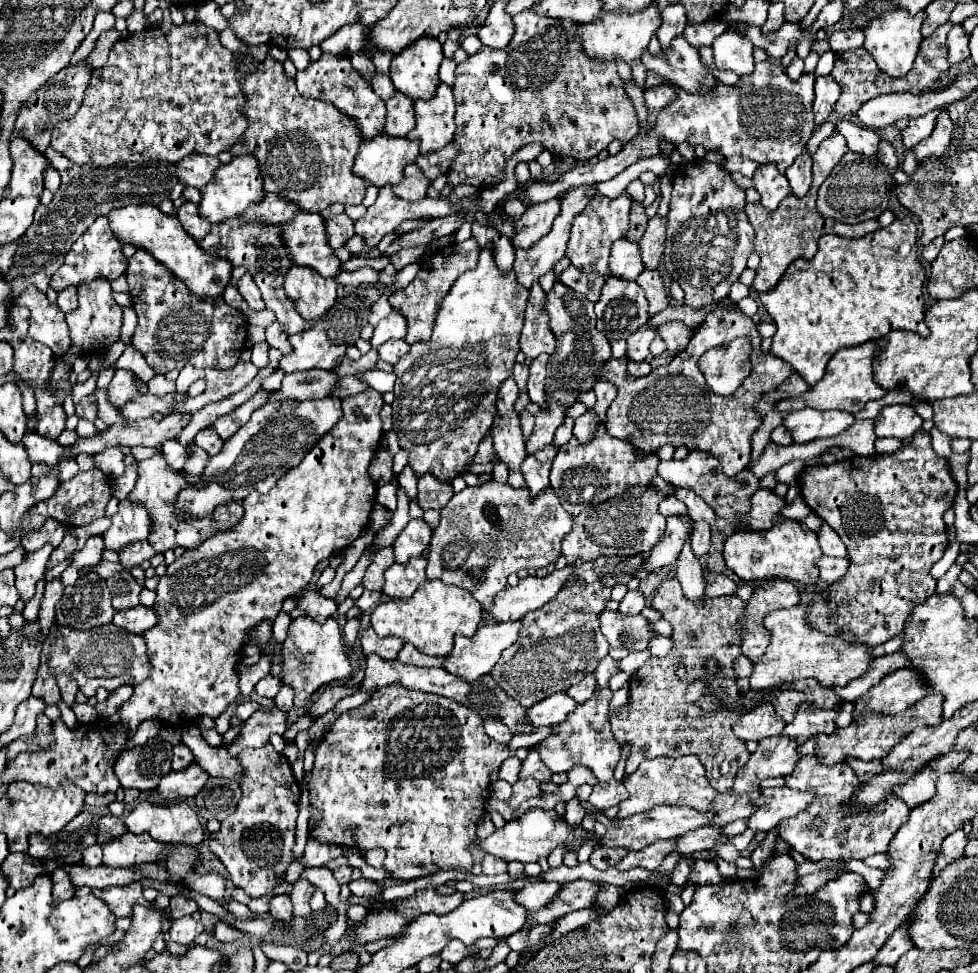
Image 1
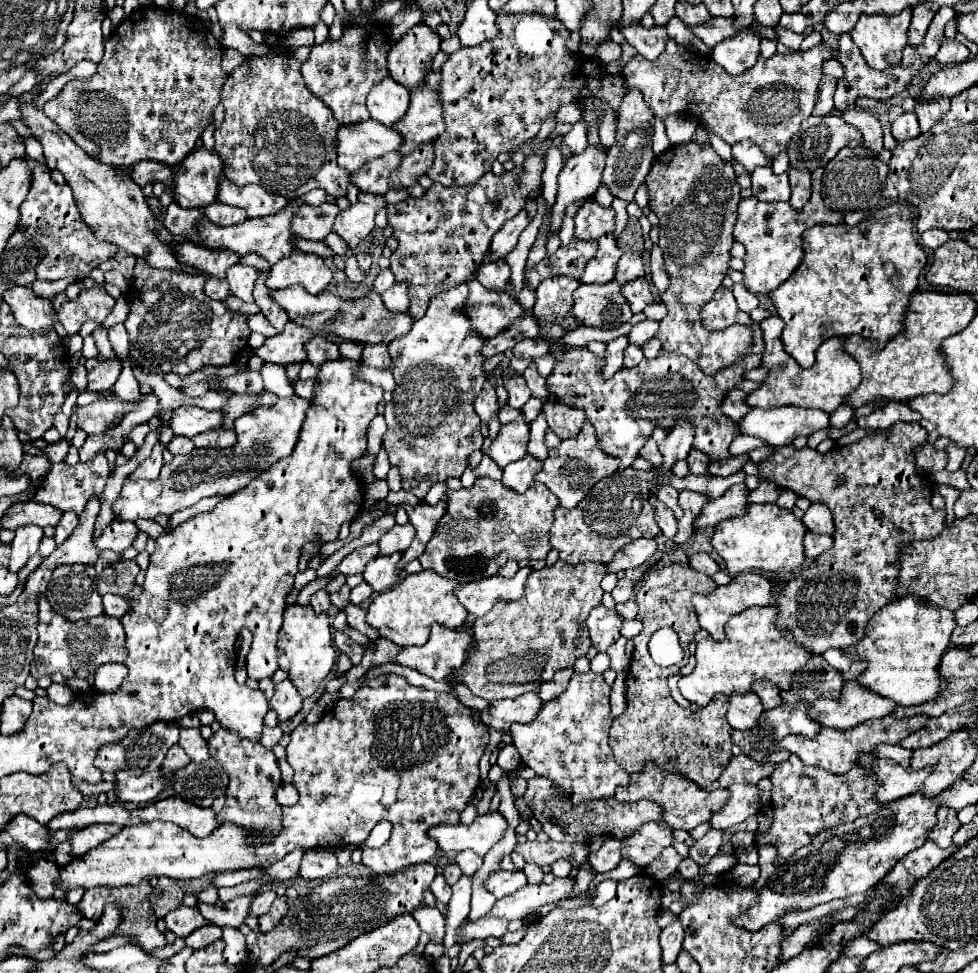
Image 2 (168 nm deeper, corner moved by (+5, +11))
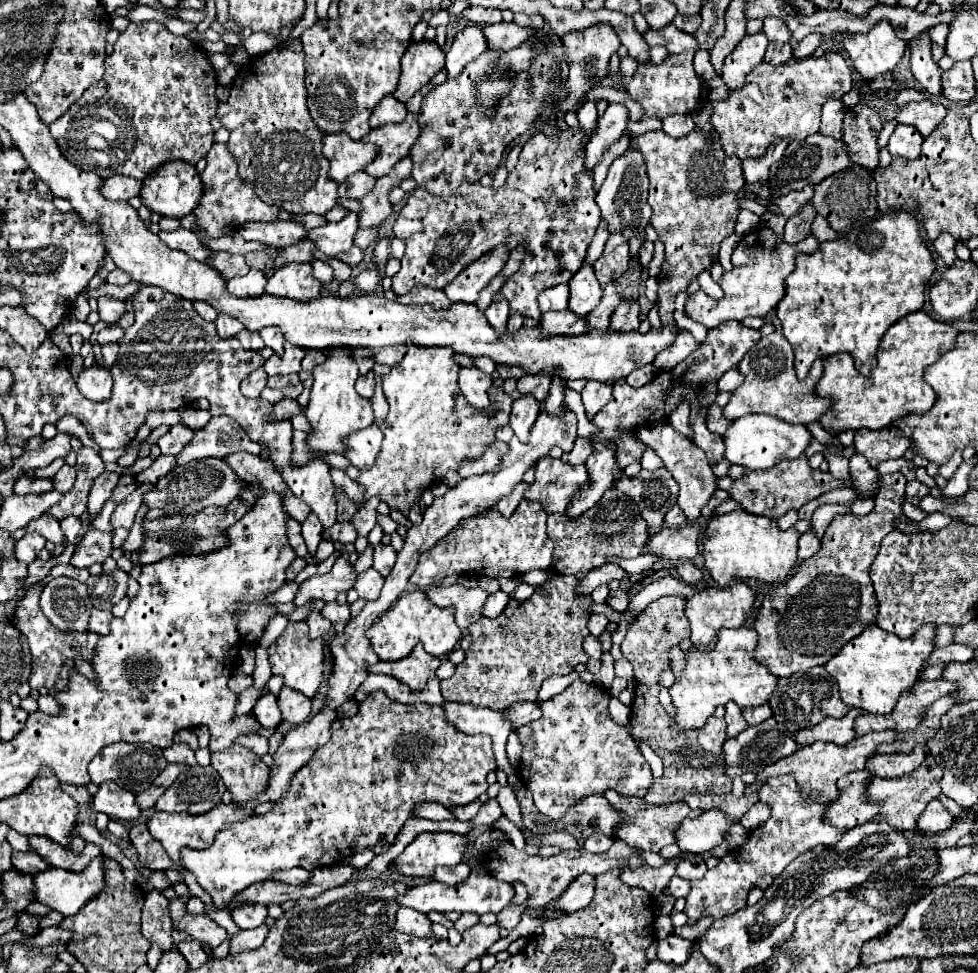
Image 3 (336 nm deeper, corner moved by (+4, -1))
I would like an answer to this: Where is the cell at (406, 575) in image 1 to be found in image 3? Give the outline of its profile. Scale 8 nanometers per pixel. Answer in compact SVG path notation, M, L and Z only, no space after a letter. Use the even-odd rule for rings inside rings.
M369 568L367 572L357 574L357 580L355 580L353 588L357 590L359 598L363 598L363 600L377 600L379 592L383 588L383 578L379 576L379 572Z

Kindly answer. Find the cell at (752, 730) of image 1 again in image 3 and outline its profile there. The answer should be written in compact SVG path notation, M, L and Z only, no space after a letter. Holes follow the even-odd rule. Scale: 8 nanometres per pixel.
M729 702L727 706L727 714L725 714L725 722L727 722L727 738L733 738L737 734L741 734L749 724L745 722L741 708L735 702Z

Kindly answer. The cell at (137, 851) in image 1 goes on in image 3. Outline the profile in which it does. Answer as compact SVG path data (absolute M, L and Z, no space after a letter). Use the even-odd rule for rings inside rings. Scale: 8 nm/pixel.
M29 836L29 846L33 852L37 852L49 866L63 868L69 872L81 872L89 866L93 858L97 858L101 852L95 844L87 844L81 854L73 854L67 848L61 848L53 840L47 840L45 836Z

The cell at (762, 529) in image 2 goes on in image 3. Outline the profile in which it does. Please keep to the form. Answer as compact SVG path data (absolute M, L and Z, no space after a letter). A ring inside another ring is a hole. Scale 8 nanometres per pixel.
M733 510L707 522L701 534L703 564L719 586L731 586L751 578L771 584L783 582L795 568L797 540L799 532L795 528L779 530L775 520L767 520L765 516L751 516L743 510Z

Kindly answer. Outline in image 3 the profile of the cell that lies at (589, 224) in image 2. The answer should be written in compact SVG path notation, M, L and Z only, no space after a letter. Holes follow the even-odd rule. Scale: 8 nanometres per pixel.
M593 266L579 268L577 274L569 280L569 286L571 286L571 294L569 294L567 310L579 318L591 312L591 308L595 308L595 304L599 304L603 296L601 284L593 274Z

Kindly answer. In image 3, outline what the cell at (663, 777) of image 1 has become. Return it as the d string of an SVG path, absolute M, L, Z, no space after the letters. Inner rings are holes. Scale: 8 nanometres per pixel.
M605 792L603 794L609 804L613 804L615 810L619 810L623 814L625 820L619 822L619 828L615 830L615 838L627 842L629 846L641 848L641 850L651 850L651 852L659 852L663 846L673 844L675 838L671 836L671 832L675 832L675 828L679 828L679 824L691 816L691 808L685 802L679 804L665 804L665 806L649 806L645 800L639 798L631 798L631 796L621 796L617 792Z

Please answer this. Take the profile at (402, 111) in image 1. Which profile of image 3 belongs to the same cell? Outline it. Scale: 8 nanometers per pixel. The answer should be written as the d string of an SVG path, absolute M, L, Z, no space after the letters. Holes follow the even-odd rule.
M385 96L385 98L377 104L375 112L371 114L369 124L371 124L371 128L377 128L377 126L383 126L383 124L387 124L387 122L401 122L405 116L407 116L405 104L399 102L399 100L395 100L393 96Z

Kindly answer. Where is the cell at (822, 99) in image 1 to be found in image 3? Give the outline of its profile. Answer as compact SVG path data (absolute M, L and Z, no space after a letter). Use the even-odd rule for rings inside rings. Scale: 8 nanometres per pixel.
M829 100L829 102L823 106L819 134L831 136L831 138L835 138L835 140L841 140L841 136L843 136L843 132L841 132L843 116L845 116L845 106L843 106L843 102L839 102L839 100Z

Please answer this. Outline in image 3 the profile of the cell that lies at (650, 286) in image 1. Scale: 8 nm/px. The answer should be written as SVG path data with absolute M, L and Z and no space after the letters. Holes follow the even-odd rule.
M621 302L609 320L609 332L635 332L639 330L639 304L633 302Z

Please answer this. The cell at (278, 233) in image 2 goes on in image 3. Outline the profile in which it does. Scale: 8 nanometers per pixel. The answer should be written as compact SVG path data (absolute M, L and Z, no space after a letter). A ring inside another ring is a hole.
M177 228L177 230L173 230L173 232L163 232L163 230L161 230L161 232L159 232L159 238L161 238L169 248L181 250L181 252L193 256L195 260L205 262L205 260L211 256L211 250L203 248L201 242L199 242L199 238L197 238L195 232L191 232L191 230L185 230L185 228Z

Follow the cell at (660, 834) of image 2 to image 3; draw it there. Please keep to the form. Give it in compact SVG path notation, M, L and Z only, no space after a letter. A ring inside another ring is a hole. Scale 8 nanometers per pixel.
M615 840L615 844L603 854L591 854L591 852L579 848L579 850L563 850L559 854L555 854L555 856L541 858L539 854L529 856L525 850L517 850L511 842L503 842L497 850L489 850L483 856L483 868L487 870L487 874L491 874L497 880L507 882L507 884L521 882L521 884L527 886L527 892L529 892L527 908L545 906L551 900L559 898L565 892L567 884L571 884L571 880L575 880L575 876L581 876L585 872L597 876L597 874L603 874L607 870L611 870L611 868L627 866L629 870L633 870L633 868L637 868L641 864L645 864L645 860L641 856L637 856L635 850L631 846L627 846L623 840Z

